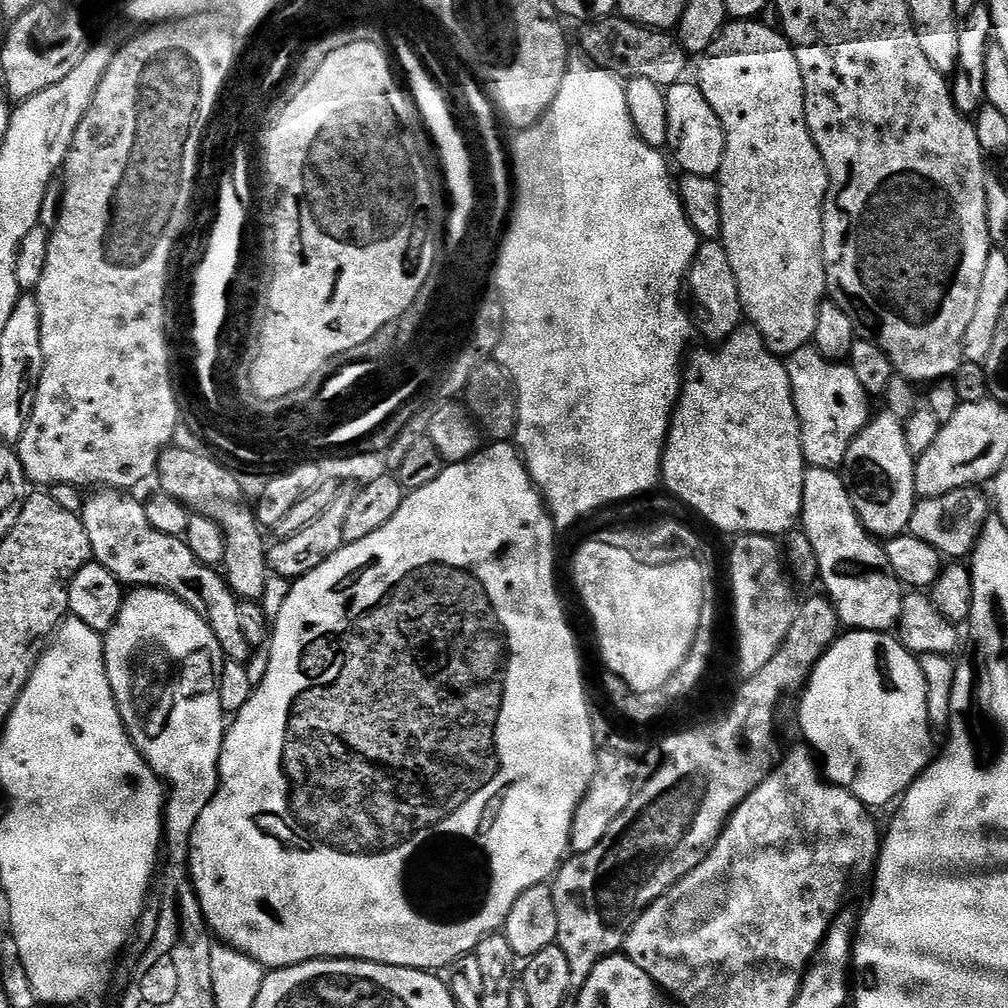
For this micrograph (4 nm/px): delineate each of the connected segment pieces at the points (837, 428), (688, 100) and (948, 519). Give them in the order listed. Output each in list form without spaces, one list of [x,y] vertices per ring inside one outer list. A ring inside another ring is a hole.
[[[815,346],[799,348],[786,357],[792,397],[800,419],[800,441],[805,461],[814,468],[840,470],[844,467],[846,450],[870,419],[870,397],[862,390],[862,382],[847,362],[828,360]]]
[[[688,83],[672,84],[664,93],[668,123],[666,148],[671,159],[680,163],[681,173],[715,177],[724,161],[724,127],[720,116],[714,114],[714,106],[706,102],[706,94],[701,90],[699,83]]]
[[[973,486],[950,490],[950,494],[921,499],[908,524],[908,532],[922,538],[922,542],[930,542],[930,546],[934,546],[934,550],[938,550],[945,558],[967,557],[975,548],[976,540],[990,515],[989,497],[987,500],[980,492],[983,491]]]

